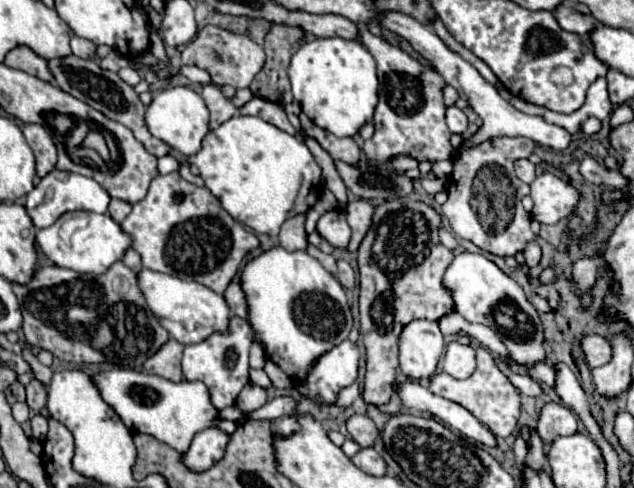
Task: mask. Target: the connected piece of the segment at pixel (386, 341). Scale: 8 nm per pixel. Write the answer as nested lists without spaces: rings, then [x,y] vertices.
[[[389,200],[375,208],[373,224],[359,246],[359,276],[361,276],[361,294],[359,294],[359,310],[361,310],[361,336],[367,348],[367,374],[363,384],[363,400],[367,404],[387,404],[393,396],[395,370],[397,362],[397,338],[401,328],[417,318],[439,320],[441,316],[453,310],[453,298],[443,288],[441,278],[447,266],[453,260],[453,252],[443,248],[439,242],[439,224],[441,216],[423,202],[413,200]]]

